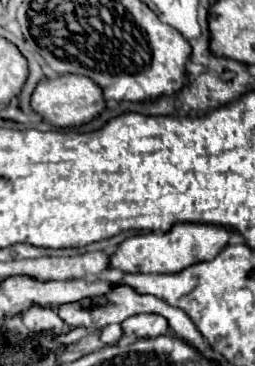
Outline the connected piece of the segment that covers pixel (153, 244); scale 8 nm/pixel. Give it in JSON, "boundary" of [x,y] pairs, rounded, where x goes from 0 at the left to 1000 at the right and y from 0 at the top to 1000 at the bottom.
{"boundary":[[[690,612],[651,639],[580,634],[494,650],[431,699],[431,732],[549,749],[698,749],[698,738],[729,738],[729,727],[753,727],[761,716],[824,716],[824,705],[847,705],[847,694],[894,667],[894,650],[902,628],[871,617]]]}

